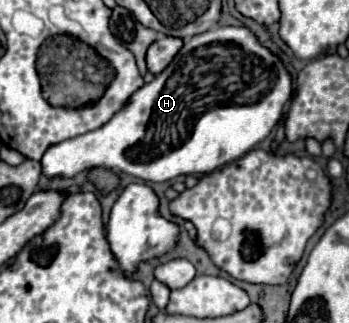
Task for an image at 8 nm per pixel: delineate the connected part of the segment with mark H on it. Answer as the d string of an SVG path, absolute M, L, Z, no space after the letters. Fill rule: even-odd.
M216 26L216 28L210 28L210 30L208 30L208 32L206 32L206 34L196 34L196 36L194 36L194 38L190 38L190 40L188 40L188 42L186 42L186 44L184 44L184 46L182 46L182 48L180 48L180 52L178 52L178 54L176 54L176 56L174 56L174 60L172 60L172 62L170 62L170 64L168 64L168 68L166 68L166 70L164 70L164 72L162 72L162 74L158 74L158 76L156 76L156 78L154 78L154 80L152 80L152 82L150 82L150 84L144 84L144 86L142 86L142 88L140 88L140 90L138 90L138 92L136 92L136 94L134 94L134 96L132 96L132 98L130 98L130 102L128 102L128 106L126 106L126 108L122 108L122 110L120 110L120 112L118 112L118 114L114 114L114 118L112 118L112 120L110 120L110 122L108 122L108 124L106 124L106 126L102 126L102 128L98 128L98 130L92 130L92 132L86 132L86 134L82 134L82 136L78 136L78 138L70 138L70 140L66 140L66 142L60 142L60 144L54 144L54 146L50 146L50 150L46 150L46 154L44 154L44 156L42 156L42 160L40 160L40 164L42 164L42 174L44 174L44 176L46 176L46 178L54 178L54 176L58 176L58 178L72 178L72 176L76 176L76 174L78 174L78 172L82 172L82 170L90 170L90 168L94 168L94 166L104 166L104 168L110 168L110 170L116 170L116 172L126 172L126 174L132 174L132 176L136 176L136 178L142 178L142 180L148 180L148 182L166 182L166 180L172 180L172 178L178 178L178 176L188 176L188 174L196 174L196 176L202 176L202 174L210 174L210 172L214 172L214 170L218 170L218 168L222 168L222 166L224 166L224 164L228 164L228 162L234 162L234 160L238 160L238 158L240 158L240 156L244 156L244 154L246 154L246 152L248 152L248 150L252 150L252 148L254 148L254 146L256 146L256 144L258 144L258 142L262 142L262 140L264 140L264 138L266 138L266 136L268 136L268 134L270 134L270 132L272 132L272 128L274 128L274 126L276 126L276 122L278 122L278 118L280 118L280 116L282 116L282 108L284 108L284 104L286 104L286 100L288 100L288 98L290 98L290 94L292 94L292 80L290 80L290 74L288 74L288 72L286 72L286 68L284 68L284 66L282 66L282 62L280 62L280 58L278 58L278 56L274 56L274 54L272 54L272 52L270 52L270 50L268 50L268 48L264 48L264 46L260 46L260 44L258 44L258 40L256 40L256 36L254 36L254 34L252 34L252 32L250 32L250 30L248 30L248 28L244 28L244 26ZM226 86L258 86L258 100L254 100L254 102L248 102L248 98L250 98L250 100L252 100L252 98L254 98L254 96L256 96L256 94L254 94L254 92L252 92L252 94L250 94L250 92L248 92L248 96L246 96L246 92L242 92L242 104L232 104L232 102L230 102L230 100L226 100Z

